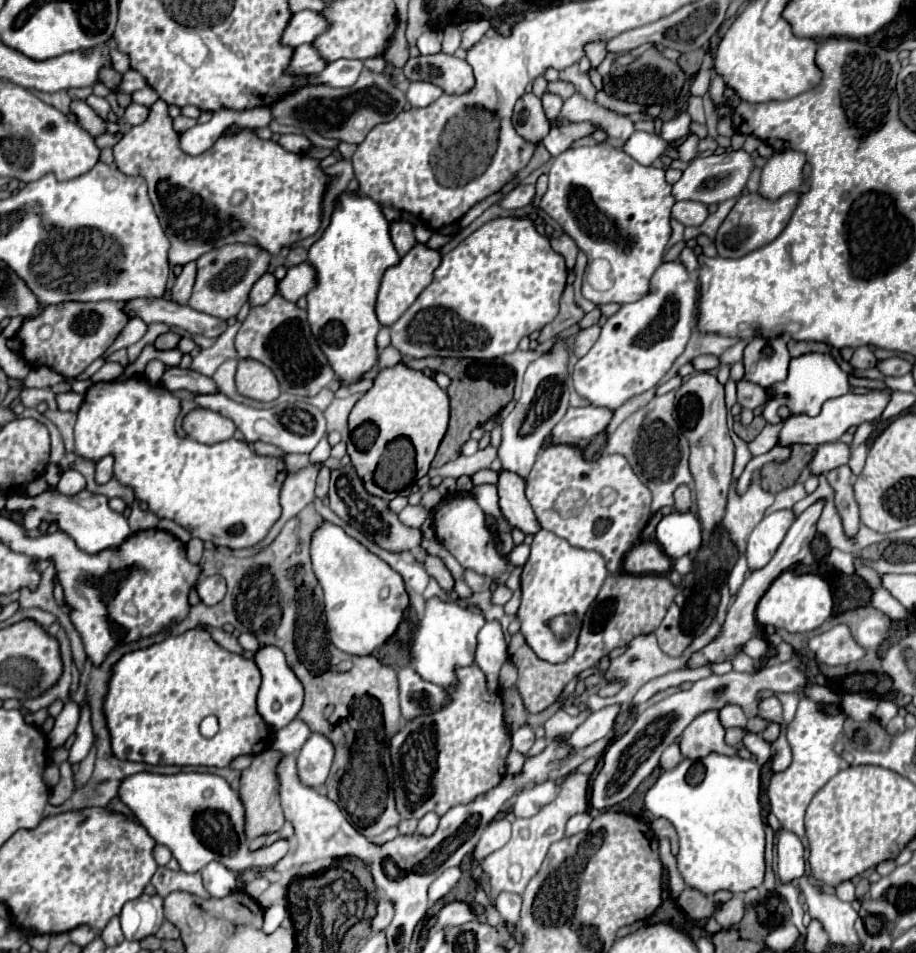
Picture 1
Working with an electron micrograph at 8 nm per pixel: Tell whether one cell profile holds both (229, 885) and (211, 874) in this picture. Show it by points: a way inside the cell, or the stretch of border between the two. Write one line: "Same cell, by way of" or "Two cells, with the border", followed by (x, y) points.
Same cell, by way of (220, 880)

